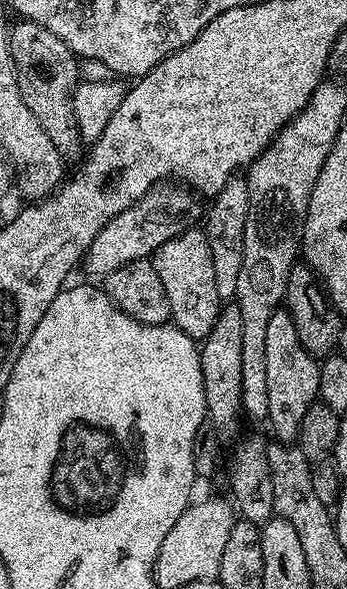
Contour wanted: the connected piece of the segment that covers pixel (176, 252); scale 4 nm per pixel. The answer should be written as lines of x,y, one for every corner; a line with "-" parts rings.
199,228
181,231
173,240
165,240
149,260
157,268
157,276
161,276
161,285
169,300
171,322
193,339
207,338
219,315
221,299
213,276
213,255
204,231

